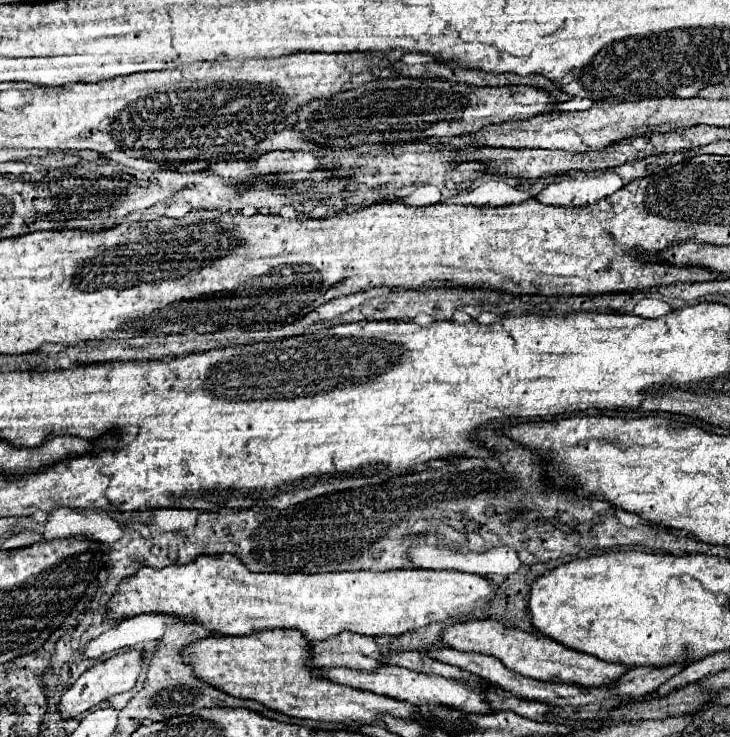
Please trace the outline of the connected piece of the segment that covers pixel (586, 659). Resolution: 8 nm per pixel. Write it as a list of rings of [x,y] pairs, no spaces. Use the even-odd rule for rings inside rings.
[[[468,620],[468,622],[454,624],[444,630],[442,640],[454,650],[480,652],[480,654],[494,656],[506,668],[510,668],[512,672],[520,676],[548,680],[548,682],[572,682],[580,686],[600,686],[600,684],[608,684],[610,680],[616,680],[628,670],[628,666],[624,664],[602,662],[596,656],[580,654],[550,638],[536,638],[528,632],[522,632],[520,628],[510,628],[496,620]]]

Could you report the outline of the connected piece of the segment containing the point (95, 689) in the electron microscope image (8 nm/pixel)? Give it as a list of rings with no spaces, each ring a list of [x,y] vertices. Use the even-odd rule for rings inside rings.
[[[126,650],[122,654],[114,654],[112,658],[108,660],[102,660],[102,662],[96,662],[92,668],[88,668],[76,682],[74,686],[70,686],[64,694],[62,694],[62,700],[60,700],[60,714],[62,718],[76,718],[78,714],[90,710],[92,706],[96,706],[98,702],[114,696],[114,694],[120,694],[120,692],[126,692],[126,690],[132,690],[136,680],[138,680],[138,674],[142,672],[142,664],[144,662],[144,654],[142,650]]]

